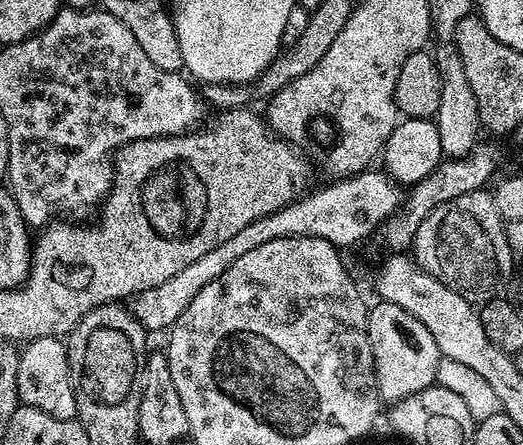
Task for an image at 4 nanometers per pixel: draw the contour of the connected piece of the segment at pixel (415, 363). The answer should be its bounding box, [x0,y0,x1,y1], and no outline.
[366,301,440,405]

